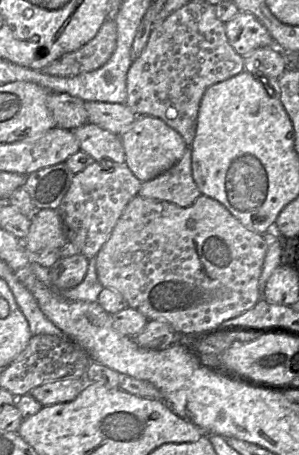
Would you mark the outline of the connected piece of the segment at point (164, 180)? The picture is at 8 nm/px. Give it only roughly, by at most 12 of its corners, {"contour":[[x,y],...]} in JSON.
{"contour":[[190,146],[172,168],[142,182],[141,197],[191,206],[201,194]]}

